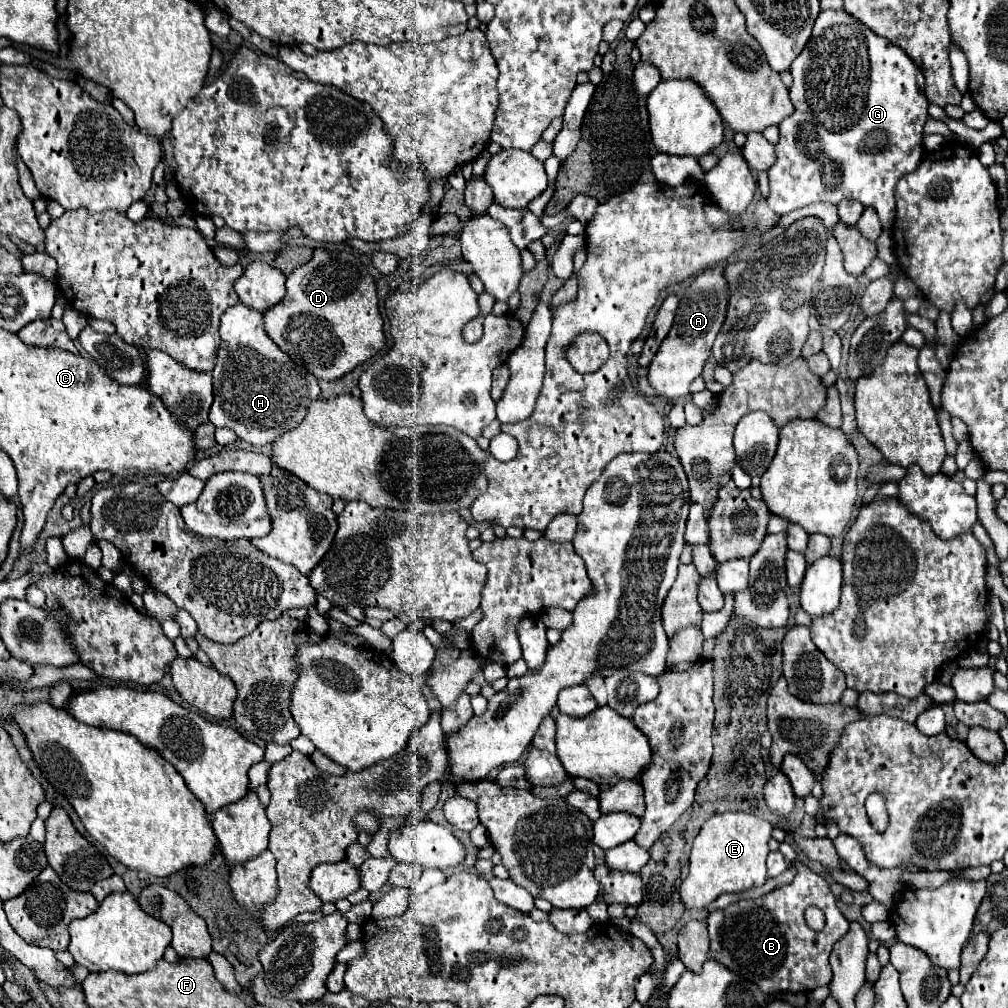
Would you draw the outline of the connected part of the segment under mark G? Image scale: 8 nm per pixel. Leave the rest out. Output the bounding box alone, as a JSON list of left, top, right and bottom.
[767,11,927,229]

